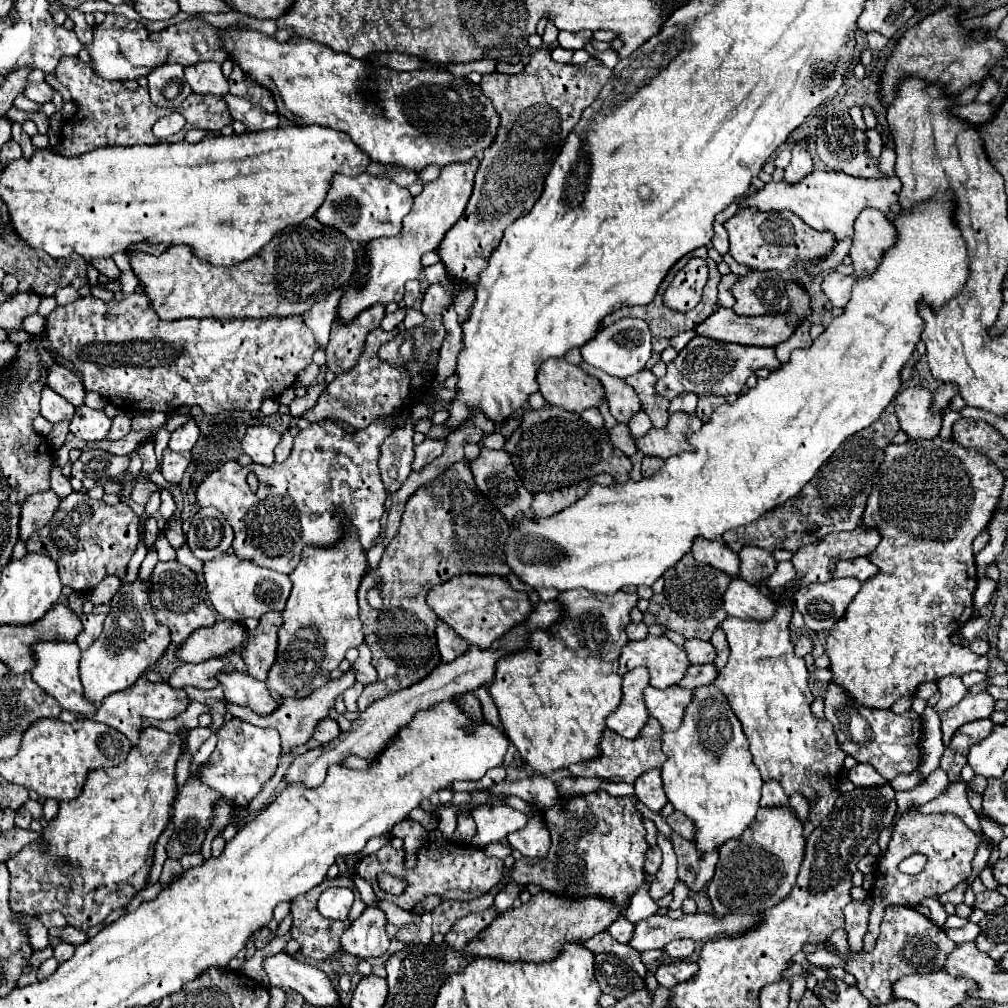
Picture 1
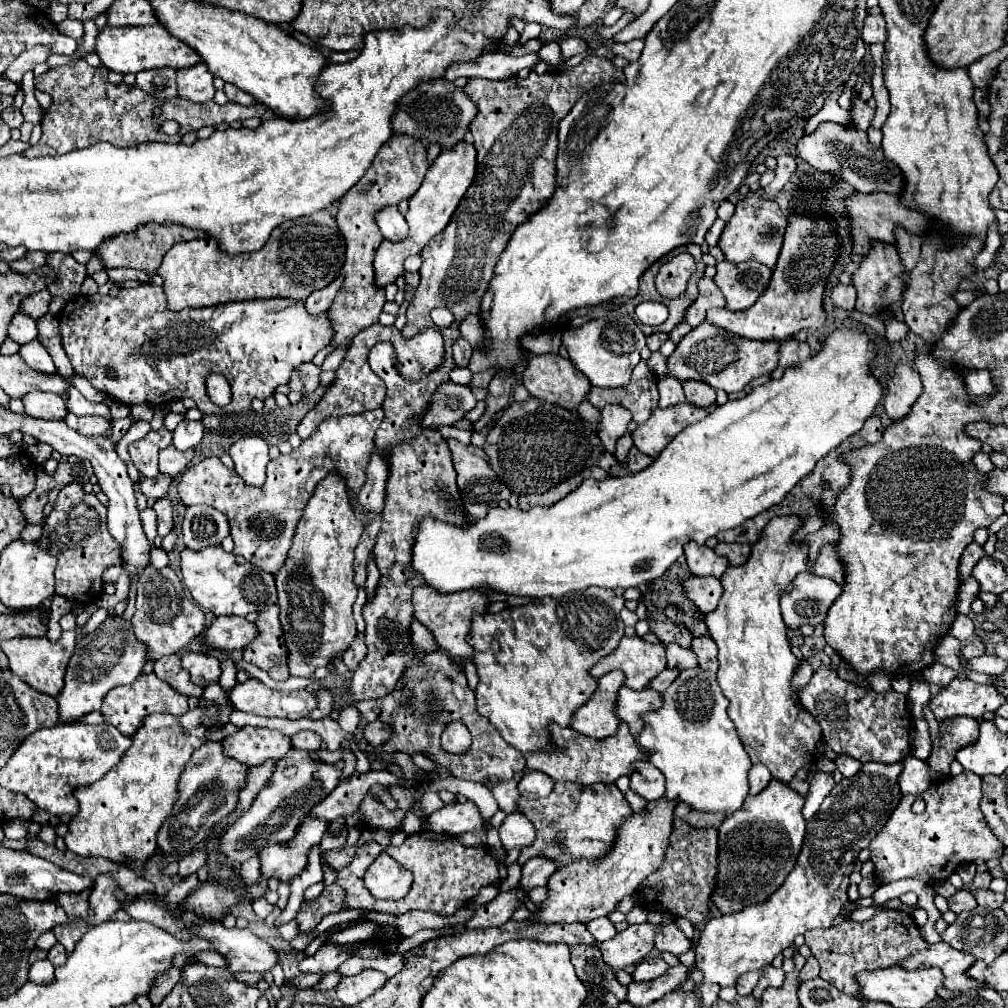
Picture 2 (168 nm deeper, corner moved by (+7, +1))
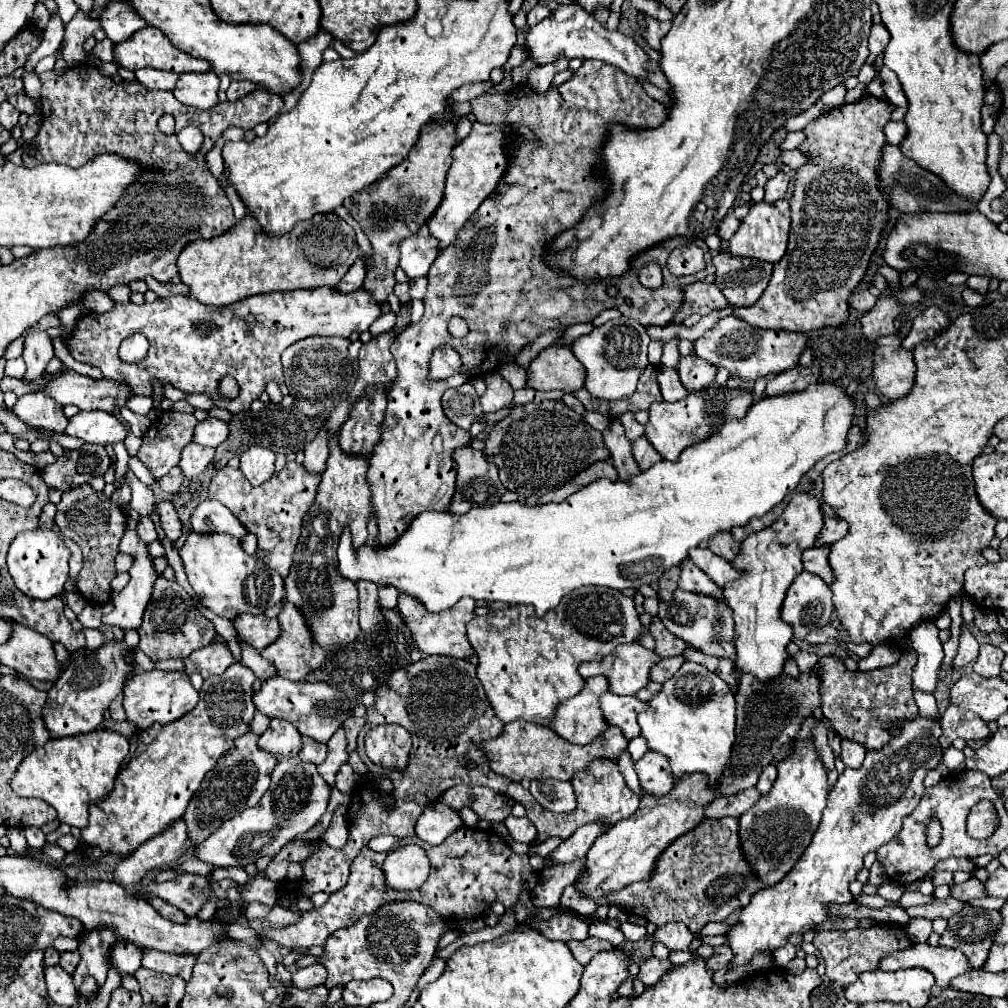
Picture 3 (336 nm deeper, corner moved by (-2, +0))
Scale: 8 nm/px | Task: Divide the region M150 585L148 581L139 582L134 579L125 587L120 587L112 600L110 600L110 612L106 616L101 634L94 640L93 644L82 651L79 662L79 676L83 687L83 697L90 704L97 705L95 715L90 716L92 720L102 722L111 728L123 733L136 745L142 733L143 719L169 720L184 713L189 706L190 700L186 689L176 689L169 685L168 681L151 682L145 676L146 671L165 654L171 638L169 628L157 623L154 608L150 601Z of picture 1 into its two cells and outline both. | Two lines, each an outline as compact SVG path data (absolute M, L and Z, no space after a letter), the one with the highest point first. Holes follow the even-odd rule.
M134 579L125 587L120 587L112 600L110 612L106 616L101 634L93 644L82 651L79 662L79 676L83 687L83 697L90 704L101 706L109 694L124 691L165 654L171 638L169 628L157 623L150 601L148 581Z
M144 675L137 679L136 684L125 688L124 691L106 696L101 706L95 711L95 715L90 716L90 718L118 730L127 736L133 745L136 745L142 733L141 724L144 721L143 719L155 718L160 721L179 717L181 713L186 711L189 703L190 700L186 689L173 688L168 681L151 682Z

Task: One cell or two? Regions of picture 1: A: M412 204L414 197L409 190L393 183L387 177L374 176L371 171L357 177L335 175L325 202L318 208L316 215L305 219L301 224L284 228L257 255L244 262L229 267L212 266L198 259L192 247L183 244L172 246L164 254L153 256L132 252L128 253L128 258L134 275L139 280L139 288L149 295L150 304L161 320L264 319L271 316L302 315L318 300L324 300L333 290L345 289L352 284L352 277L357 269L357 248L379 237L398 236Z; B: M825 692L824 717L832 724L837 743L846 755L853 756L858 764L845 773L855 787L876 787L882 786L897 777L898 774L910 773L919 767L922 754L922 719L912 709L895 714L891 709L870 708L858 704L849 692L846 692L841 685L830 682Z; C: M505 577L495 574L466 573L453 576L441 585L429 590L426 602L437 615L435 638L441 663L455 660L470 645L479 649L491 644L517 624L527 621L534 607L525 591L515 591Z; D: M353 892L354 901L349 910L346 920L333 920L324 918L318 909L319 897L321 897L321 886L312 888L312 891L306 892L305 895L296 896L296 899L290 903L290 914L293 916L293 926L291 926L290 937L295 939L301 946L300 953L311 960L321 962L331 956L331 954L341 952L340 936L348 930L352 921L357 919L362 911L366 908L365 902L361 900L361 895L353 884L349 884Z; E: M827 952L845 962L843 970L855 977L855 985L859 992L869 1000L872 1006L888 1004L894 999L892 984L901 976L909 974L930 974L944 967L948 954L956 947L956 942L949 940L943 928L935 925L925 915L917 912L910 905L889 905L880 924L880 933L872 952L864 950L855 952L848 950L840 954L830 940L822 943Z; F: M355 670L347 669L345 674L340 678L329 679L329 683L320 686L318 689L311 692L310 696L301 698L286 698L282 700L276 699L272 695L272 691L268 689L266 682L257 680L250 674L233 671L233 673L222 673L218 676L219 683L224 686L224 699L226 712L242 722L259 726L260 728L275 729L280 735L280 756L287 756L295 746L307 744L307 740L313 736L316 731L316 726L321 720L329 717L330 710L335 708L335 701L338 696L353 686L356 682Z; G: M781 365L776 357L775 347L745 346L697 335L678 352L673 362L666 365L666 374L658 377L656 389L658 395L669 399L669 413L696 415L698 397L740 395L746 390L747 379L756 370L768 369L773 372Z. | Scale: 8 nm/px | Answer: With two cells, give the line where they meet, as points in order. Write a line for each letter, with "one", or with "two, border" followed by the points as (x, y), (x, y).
A: two, border (316, 215), (326, 226), (339, 230), (356, 248)
B: two, border (858, 763), (869, 763), (886, 781)
C: two, border (438, 621), (442, 620), (458, 636), (470, 644)
D: one
E: one
F: two, border (280, 700), (279, 705), (265, 715), (254, 711), (250, 707), (226, 701)
G: two, border (698, 396), (691, 391), (683, 391), (669, 400)

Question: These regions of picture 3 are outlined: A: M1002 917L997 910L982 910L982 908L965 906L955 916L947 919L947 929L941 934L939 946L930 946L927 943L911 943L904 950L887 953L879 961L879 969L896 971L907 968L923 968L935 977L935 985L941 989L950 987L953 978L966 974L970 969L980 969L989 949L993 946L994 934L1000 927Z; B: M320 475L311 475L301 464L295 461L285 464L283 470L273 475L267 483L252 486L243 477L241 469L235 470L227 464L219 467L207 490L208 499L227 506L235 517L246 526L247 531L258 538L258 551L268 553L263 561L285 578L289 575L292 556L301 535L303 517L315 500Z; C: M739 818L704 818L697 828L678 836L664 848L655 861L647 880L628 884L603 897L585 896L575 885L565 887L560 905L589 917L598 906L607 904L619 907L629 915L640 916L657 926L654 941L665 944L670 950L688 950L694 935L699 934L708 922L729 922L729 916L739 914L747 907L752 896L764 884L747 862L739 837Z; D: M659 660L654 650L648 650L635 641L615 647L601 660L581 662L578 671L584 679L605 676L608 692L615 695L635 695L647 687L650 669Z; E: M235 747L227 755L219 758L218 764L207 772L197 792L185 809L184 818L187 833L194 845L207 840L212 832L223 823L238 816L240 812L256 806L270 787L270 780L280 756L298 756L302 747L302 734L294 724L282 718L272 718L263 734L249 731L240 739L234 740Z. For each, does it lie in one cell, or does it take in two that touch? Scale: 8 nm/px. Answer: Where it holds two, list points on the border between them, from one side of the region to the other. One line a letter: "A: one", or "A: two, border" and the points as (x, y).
A: two, border (939, 945), (956, 947), (965, 956), (972, 968)
B: one
C: two, border (658, 927), (671, 921), (681, 922), (693, 935)
D: one
E: two, border (260, 735), (257, 744), (263, 750), (270, 751), (277, 757)

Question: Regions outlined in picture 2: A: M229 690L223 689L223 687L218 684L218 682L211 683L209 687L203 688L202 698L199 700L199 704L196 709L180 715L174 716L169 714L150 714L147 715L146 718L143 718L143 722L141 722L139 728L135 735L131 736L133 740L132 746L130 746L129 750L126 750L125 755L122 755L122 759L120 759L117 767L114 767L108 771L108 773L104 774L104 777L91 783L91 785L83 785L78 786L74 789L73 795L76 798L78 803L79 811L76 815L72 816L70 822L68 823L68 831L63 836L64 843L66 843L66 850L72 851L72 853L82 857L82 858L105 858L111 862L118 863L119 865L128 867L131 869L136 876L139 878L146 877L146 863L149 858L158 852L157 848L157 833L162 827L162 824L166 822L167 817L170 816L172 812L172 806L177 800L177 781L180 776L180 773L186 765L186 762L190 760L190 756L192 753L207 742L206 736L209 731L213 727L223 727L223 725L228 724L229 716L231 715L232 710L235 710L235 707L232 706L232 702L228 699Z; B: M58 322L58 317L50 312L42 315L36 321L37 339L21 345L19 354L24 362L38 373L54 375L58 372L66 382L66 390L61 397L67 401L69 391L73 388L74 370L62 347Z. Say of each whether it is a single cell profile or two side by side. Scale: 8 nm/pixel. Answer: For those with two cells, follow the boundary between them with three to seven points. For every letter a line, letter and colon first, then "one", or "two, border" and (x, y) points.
A: one
B: two, border (37, 338), (52, 359), (57, 371)

